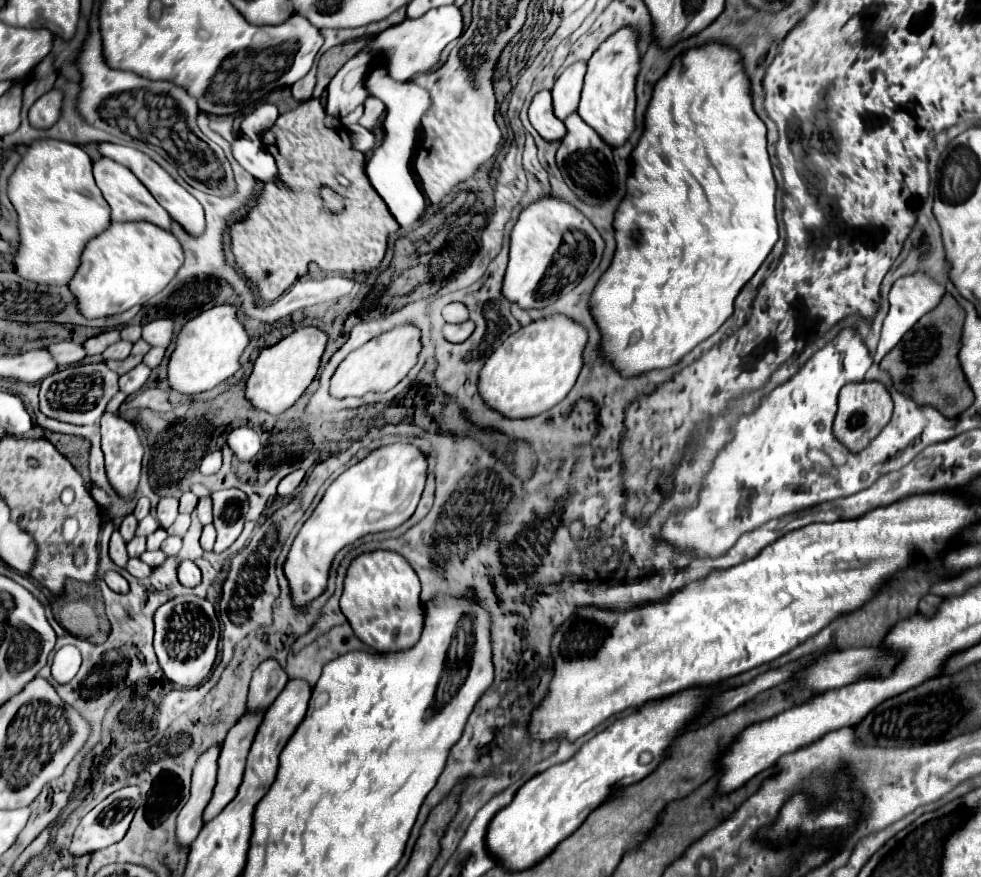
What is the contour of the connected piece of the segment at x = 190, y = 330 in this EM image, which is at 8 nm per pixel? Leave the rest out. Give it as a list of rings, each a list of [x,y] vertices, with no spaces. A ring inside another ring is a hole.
[[[220,304],[210,310],[204,310],[194,320],[190,320],[178,334],[176,350],[172,352],[168,362],[170,388],[182,394],[198,394],[218,386],[240,370],[240,356],[248,344],[250,336],[238,316],[236,306]]]

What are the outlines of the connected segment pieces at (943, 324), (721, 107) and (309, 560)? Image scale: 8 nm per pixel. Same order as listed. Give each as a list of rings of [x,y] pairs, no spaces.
[[[944,294],[942,302],[904,334],[880,366],[890,372],[896,390],[912,396],[918,404],[932,404],[946,418],[956,418],[960,414],[960,346],[960,304],[952,294]]]
[[[706,42],[704,46],[690,48],[684,54],[676,56],[670,68],[666,70],[666,74],[654,86],[652,100],[644,114],[644,132],[636,148],[632,150],[632,172],[628,176],[628,194],[620,202],[620,208],[614,218],[618,248],[616,248],[610,268],[600,278],[590,298],[592,314],[596,316],[598,328],[604,336],[604,352],[608,352],[612,360],[616,360],[616,368],[620,368],[624,376],[638,376],[640,372],[648,372],[654,368],[668,368],[676,364],[684,354],[688,354],[696,344],[712,336],[732,314],[738,292],[756,274],[760,264],[766,260],[766,256],[778,242],[778,222],[776,222],[776,208],[774,208],[776,180],[774,180],[768,152],[766,152],[766,126],[752,108],[752,88],[748,80],[750,78],[744,72],[742,56],[736,48],[730,48],[718,42],[714,44]]]
[[[398,442],[372,450],[364,460],[346,468],[328,486],[324,498],[298,532],[284,564],[296,608],[306,608],[326,590],[330,564],[340,548],[366,534],[392,530],[414,514],[426,486],[426,474],[426,456],[414,444]]]

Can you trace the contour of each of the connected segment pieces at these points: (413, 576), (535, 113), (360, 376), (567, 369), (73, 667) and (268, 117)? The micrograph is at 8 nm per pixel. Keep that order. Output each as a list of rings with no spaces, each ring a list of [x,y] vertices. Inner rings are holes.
[[[390,550],[364,552],[352,560],[344,580],[340,608],[352,624],[356,636],[360,636],[360,640],[376,652],[412,648],[424,626],[418,574],[406,558]]]
[[[540,90],[528,108],[528,118],[530,124],[536,128],[536,132],[544,140],[562,140],[564,138],[564,122],[558,120],[552,112],[552,94],[550,90]]]
[[[414,324],[396,326],[394,330],[372,338],[370,342],[348,354],[348,358],[338,366],[330,382],[330,394],[336,398],[344,398],[344,396],[362,396],[370,390],[386,392],[394,388],[416,366],[422,350],[420,338],[422,332]],[[388,366],[392,366],[392,372],[388,372]]]
[[[552,314],[520,328],[486,360],[478,384],[480,396],[508,418],[530,418],[554,408],[572,390],[584,366],[586,342],[586,328],[566,314]]]
[[[64,646],[54,656],[52,676],[54,678],[68,678],[68,682],[70,682],[76,676],[80,664],[82,664],[80,650],[76,646]]]
[[[262,104],[258,106],[250,116],[242,122],[242,132],[248,138],[258,138],[262,132],[266,132],[278,118],[278,108],[274,104]]]

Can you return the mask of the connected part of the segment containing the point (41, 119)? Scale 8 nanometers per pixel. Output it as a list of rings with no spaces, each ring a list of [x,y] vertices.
[[[50,90],[44,96],[40,96],[30,112],[30,124],[34,128],[50,128],[58,118],[60,118],[60,104],[62,104],[62,92],[60,90]]]

